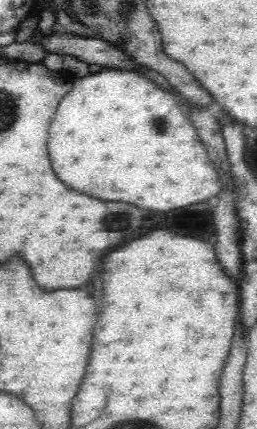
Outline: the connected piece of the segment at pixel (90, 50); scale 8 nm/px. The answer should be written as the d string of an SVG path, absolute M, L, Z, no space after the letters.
M55 32L45 38L38 38L35 33L30 41L41 43L48 52L72 55L85 64L99 64L105 70L124 70L137 75L143 70L133 56L103 38L81 38Z

